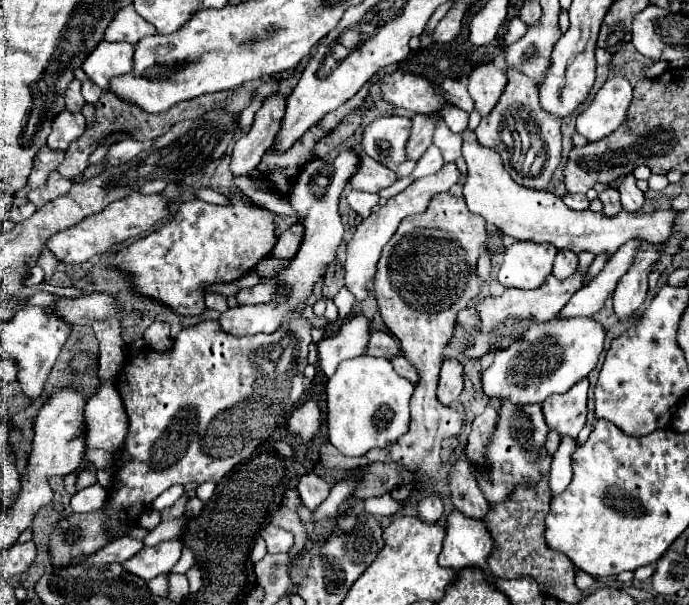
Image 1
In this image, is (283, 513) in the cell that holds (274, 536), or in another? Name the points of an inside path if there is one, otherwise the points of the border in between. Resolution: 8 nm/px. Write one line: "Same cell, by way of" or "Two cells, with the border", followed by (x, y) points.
Two cells, with the border (269, 523), (276, 525), (277, 527), (282, 527), (283, 529), (289, 530), (290, 534), (294, 535), (294, 545), (288, 554)

